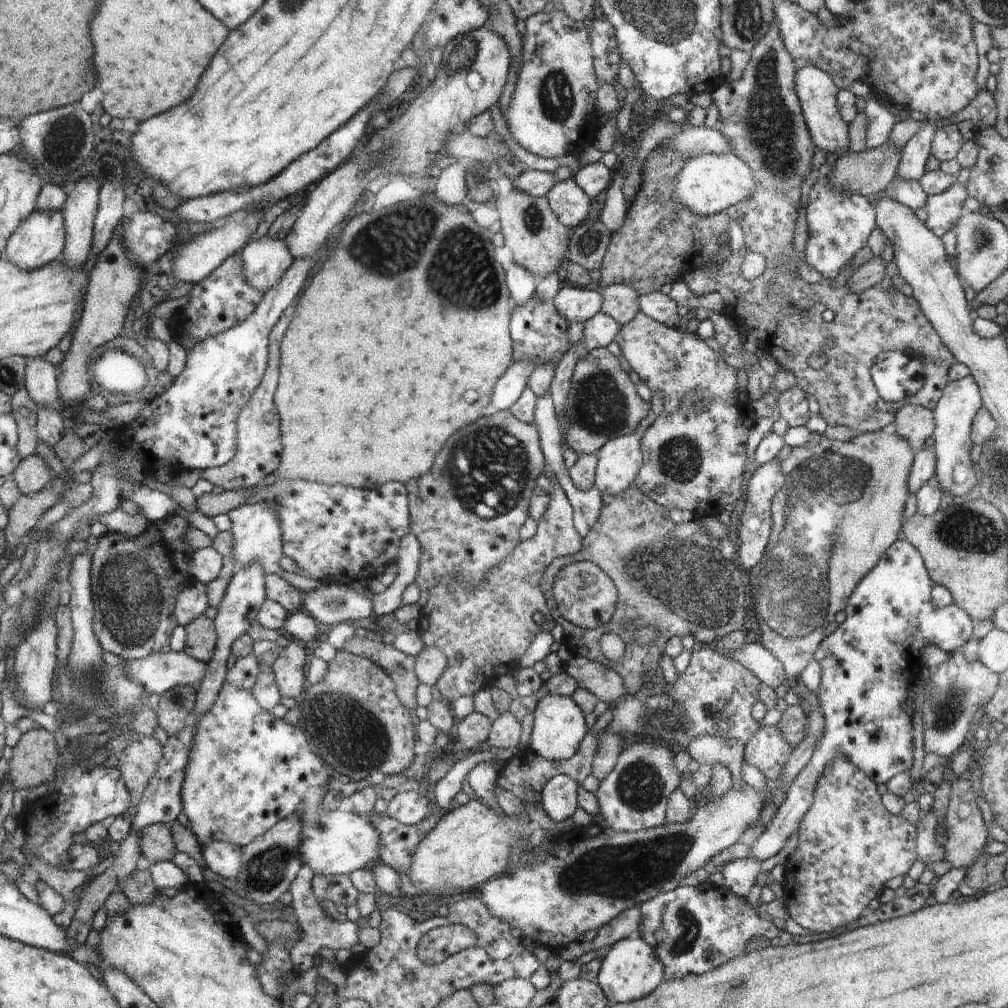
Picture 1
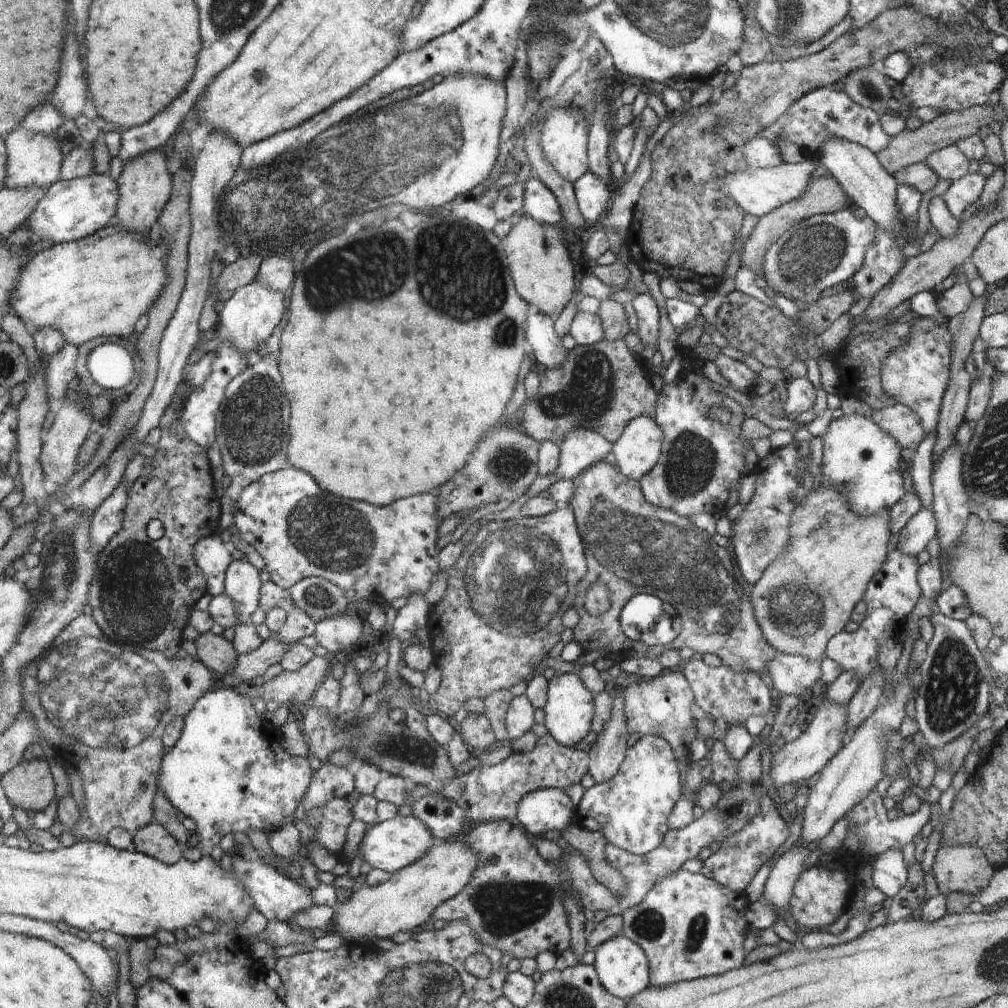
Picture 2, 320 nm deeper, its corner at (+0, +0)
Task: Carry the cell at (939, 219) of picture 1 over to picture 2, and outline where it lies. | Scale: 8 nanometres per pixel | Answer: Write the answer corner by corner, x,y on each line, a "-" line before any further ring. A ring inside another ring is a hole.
980,173
966,174
956,182
950,182
946,191
940,196
944,199
950,212
959,219
966,206
978,200
984,190
984,175

